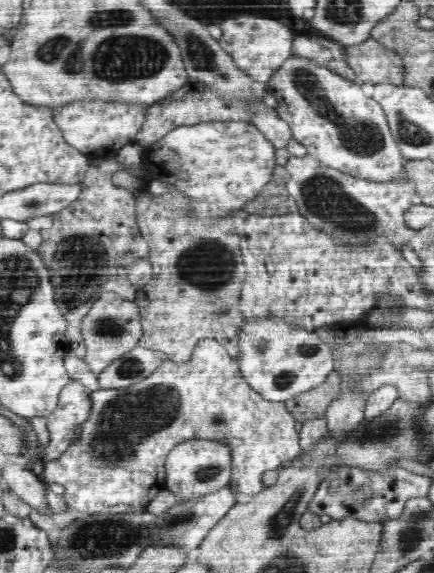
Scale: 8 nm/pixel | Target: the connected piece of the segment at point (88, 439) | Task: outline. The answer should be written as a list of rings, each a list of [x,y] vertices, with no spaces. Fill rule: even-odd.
[[[201,338],[192,351],[192,356],[182,364],[169,359],[163,363],[149,377],[139,383],[119,389],[99,389],[91,393],[91,416],[81,429],[81,436],[77,441],[70,445],[66,453],[56,461],[44,463],[41,481],[45,484],[55,483],[61,485],[66,491],[63,495],[69,509],[77,512],[79,515],[91,515],[93,511],[99,513],[103,507],[115,505],[115,509],[123,509],[127,512],[145,512],[145,507],[155,499],[162,491],[166,490],[166,459],[171,450],[182,441],[191,438],[209,438],[209,440],[226,441],[232,451],[232,479],[229,485],[236,491],[237,501],[247,503],[252,497],[263,491],[263,474],[268,470],[275,470],[283,461],[289,461],[289,458],[297,457],[301,453],[300,433],[295,430],[295,418],[289,412],[284,401],[267,400],[257,393],[246,381],[240,372],[240,365],[237,360],[231,358],[227,348],[221,345],[221,342],[215,338]]]

